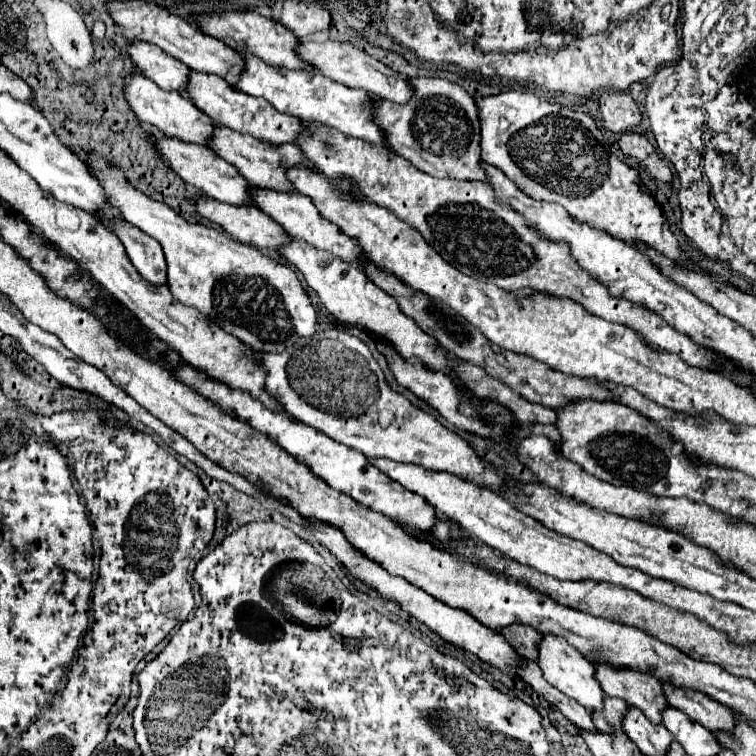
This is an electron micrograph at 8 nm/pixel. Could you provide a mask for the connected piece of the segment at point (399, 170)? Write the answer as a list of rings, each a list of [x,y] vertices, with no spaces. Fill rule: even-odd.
[[[313,125],[313,129],[317,129],[317,137],[325,137],[329,145],[333,145],[333,149],[325,149],[325,145],[317,141],[317,137],[301,141],[299,147],[321,173],[325,173],[329,179],[341,177],[357,183],[369,201],[389,209],[401,221],[417,229],[425,237],[425,241],[429,241],[429,245],[433,245],[433,249],[437,249],[437,253],[445,261],[449,261],[449,265],[461,269],[461,273],[509,291],[529,287],[533,291],[571,297],[573,301],[585,305],[585,309],[589,309],[591,313],[597,313],[607,321],[631,327],[653,347],[683,355],[683,359],[693,367],[717,369],[721,355],[695,345],[693,341],[689,341],[689,337],[665,325],[661,317],[649,313],[649,309],[609,295],[609,291],[605,291],[605,285],[599,285],[595,277],[585,273],[569,257],[565,243],[553,243],[537,237],[537,233],[533,233],[533,229],[529,229],[525,221],[521,221],[521,217],[517,217],[517,213],[509,209],[509,205],[497,205],[493,189],[489,189],[487,183],[437,179],[421,173],[403,157],[389,157],[389,153],[381,153],[381,149],[365,145],[365,141],[341,137],[341,133],[333,133],[333,129],[325,125]]]

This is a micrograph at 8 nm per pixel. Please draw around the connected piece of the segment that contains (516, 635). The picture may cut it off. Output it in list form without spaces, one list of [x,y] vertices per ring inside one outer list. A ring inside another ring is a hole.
[[[509,625],[505,629],[499,629],[501,633],[505,633],[505,637],[509,639],[511,645],[517,647],[517,653],[521,653],[523,657],[531,659],[531,661],[539,661],[537,657],[537,649],[539,649],[539,643],[543,639],[541,633],[537,633],[533,627],[529,625]]]

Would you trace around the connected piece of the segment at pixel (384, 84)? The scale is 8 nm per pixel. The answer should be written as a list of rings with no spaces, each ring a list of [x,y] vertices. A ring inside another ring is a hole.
[[[301,41],[297,51],[309,65],[313,65],[325,77],[329,77],[341,85],[347,85],[353,89],[365,89],[365,91],[373,93],[375,97],[381,97],[381,99],[387,99],[387,101],[393,101],[399,105],[407,103],[413,97],[413,87],[411,87],[407,77],[403,77],[401,73],[393,71],[383,61],[374,59],[349,43],[339,43],[339,41],[325,41],[325,43],[313,43],[311,41],[311,43],[307,43],[307,41]]]

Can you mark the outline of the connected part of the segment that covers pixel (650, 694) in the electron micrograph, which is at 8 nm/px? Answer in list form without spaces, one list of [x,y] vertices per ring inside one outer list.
[[[597,665],[597,679],[607,697],[623,699],[627,705],[643,711],[655,725],[661,723],[663,711],[669,707],[661,681],[643,673],[617,673],[617,669],[605,669],[605,665]]]

